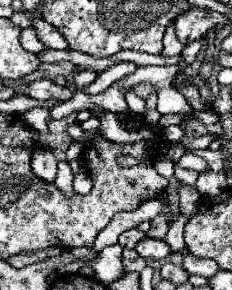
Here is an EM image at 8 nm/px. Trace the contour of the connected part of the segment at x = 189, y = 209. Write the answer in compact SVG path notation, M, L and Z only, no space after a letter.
M181 186L179 190L181 196L181 214L185 218L193 218L197 214L197 202L199 202L199 194L191 188L191 186Z

